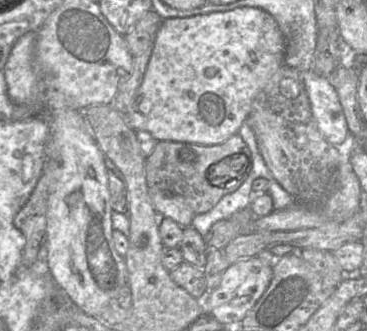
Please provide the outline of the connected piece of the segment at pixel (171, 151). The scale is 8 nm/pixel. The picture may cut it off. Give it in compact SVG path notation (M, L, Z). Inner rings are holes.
M238 133L232 135L223 143L214 145L158 141L153 151L145 159L147 185L151 189L182 196L195 214L208 212L224 195L232 193L238 188L212 185L207 178L207 169L210 165L235 153L244 153L251 164L250 150Z

